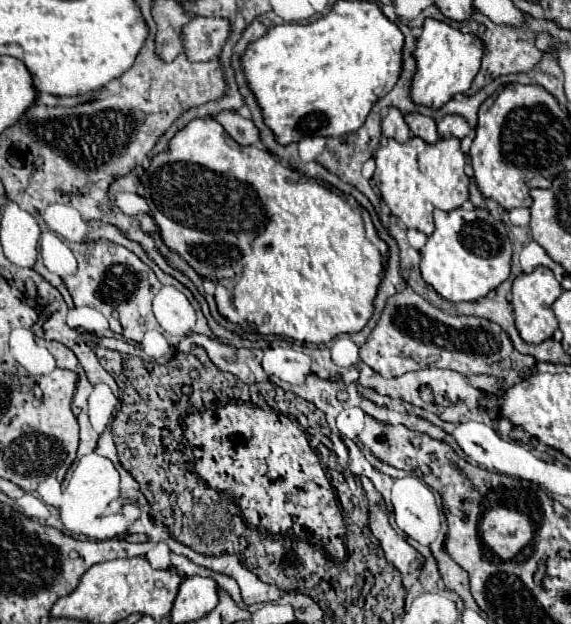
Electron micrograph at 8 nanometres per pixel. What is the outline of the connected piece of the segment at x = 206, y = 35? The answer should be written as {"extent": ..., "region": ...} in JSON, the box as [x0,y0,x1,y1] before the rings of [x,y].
{"extent":[182,17,230,61],"region":[[[192,17],[182,27],[182,47],[190,61],[210,61],[220,55],[224,41],[228,39],[230,25],[226,19],[216,17]]]}

